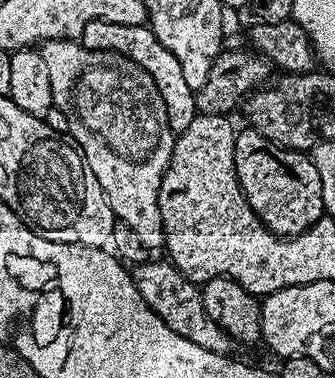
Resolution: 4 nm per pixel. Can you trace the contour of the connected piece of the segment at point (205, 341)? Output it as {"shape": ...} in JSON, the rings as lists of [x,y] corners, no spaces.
{"shape":[[[168,260],[149,261],[146,265],[141,265],[138,269],[132,270],[133,281],[137,285],[137,290],[143,295],[147,307],[175,331],[175,335],[183,335],[183,339],[191,339],[199,347],[207,351],[216,353],[232,354],[235,346],[234,338],[207,315],[207,310],[203,305],[203,295],[198,282],[189,281],[179,272]]]}

